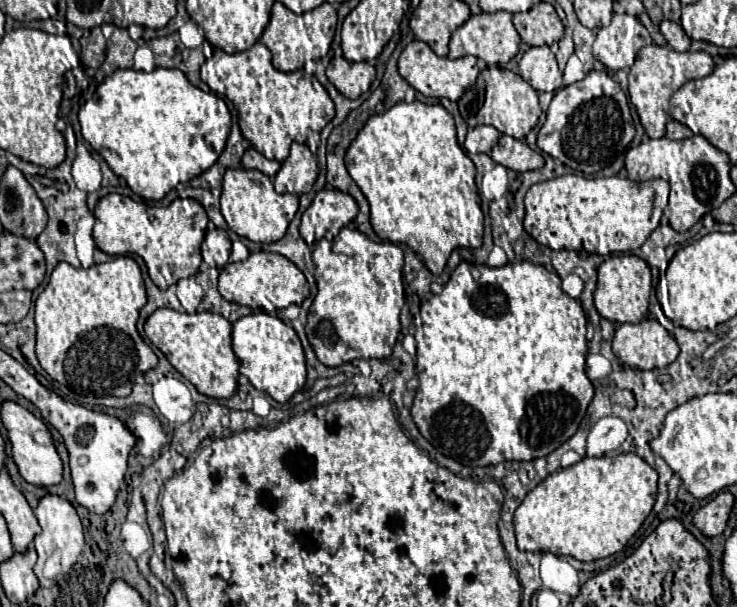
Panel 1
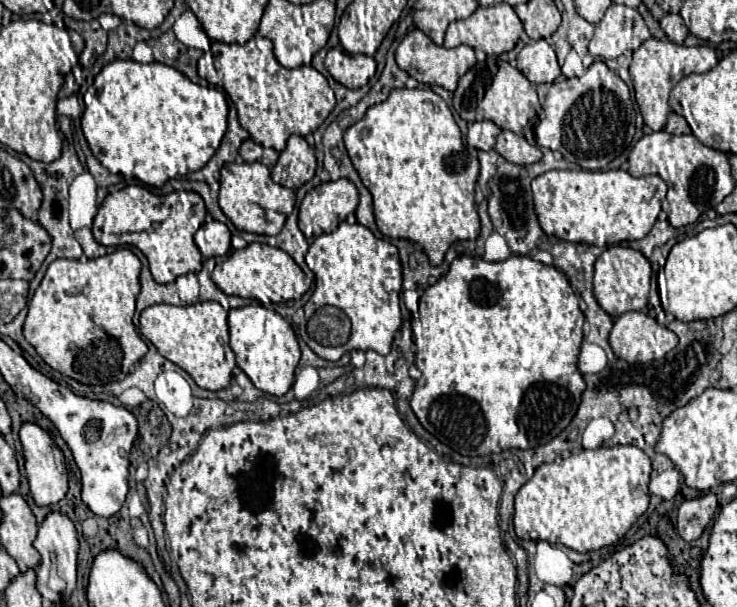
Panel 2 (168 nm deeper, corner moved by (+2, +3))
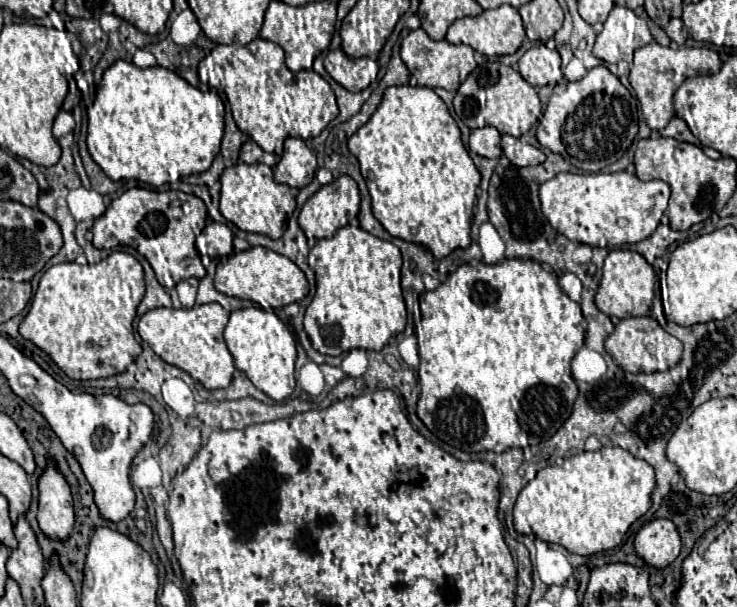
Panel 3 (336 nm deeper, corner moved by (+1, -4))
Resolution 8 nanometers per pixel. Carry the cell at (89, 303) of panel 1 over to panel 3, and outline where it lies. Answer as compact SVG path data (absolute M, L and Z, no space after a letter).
M114 251L96 265L52 265L40 279L20 335L46 351L70 379L120 375L142 351L132 327L142 297L144 271L138 259L128 253Z

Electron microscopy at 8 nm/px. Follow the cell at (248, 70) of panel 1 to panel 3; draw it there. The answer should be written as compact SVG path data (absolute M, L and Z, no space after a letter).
M260 37L248 45L216 45L199 63L198 75L202 83L223 89L238 129L268 153L282 155L286 137L318 137L338 115L330 83L316 71L292 73L284 65L282 47Z

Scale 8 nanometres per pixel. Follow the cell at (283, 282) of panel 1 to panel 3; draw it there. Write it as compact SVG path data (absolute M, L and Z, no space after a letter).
M250 247L248 251L224 257L216 267L214 285L220 293L228 297L260 303L264 309L286 307L290 303L302 301L308 295L308 281L304 273L288 257L266 247Z

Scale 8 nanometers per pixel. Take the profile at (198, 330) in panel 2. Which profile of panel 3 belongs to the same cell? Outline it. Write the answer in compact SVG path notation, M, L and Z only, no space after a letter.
M218 303L196 305L192 309L152 309L138 321L138 333L152 351L166 363L180 367L192 379L200 381L206 389L224 389L232 381L234 363L224 343L224 327L228 323L228 311Z

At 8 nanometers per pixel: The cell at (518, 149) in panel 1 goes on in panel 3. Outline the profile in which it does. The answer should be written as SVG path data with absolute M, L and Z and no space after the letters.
M502 135L502 153L508 157L508 161L516 167L528 167L528 165L540 165L544 163L544 153L532 145L522 143L520 139L514 139L510 135Z

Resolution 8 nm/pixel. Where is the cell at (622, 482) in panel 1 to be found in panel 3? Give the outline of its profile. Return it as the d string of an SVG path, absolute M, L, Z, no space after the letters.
M602 447L598 451L582 451L564 459L560 465L548 465L520 491L514 505L514 527L520 535L534 535L546 543L556 543L576 555L594 555L614 549L622 543L630 525L650 509L650 493L654 489L654 469L622 447Z

